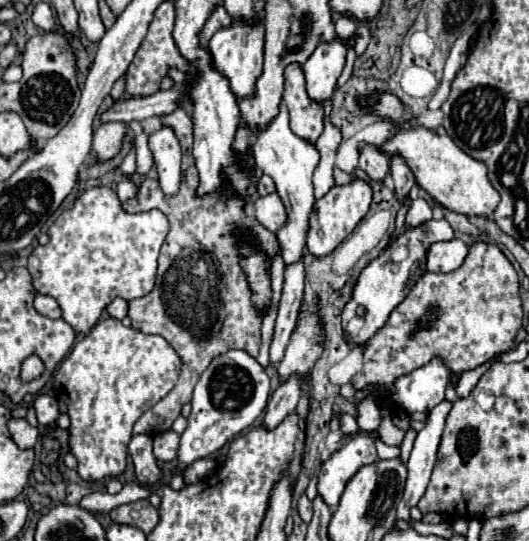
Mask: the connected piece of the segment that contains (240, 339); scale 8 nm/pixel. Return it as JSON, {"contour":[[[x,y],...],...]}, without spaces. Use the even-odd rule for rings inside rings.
{"contour":[[[180,107],[174,113],[164,115],[162,123],[170,125],[174,129],[174,133],[180,141],[180,147],[182,147],[184,157],[182,157],[180,191],[174,197],[166,197],[162,193],[160,185],[158,185],[158,179],[146,177],[144,183],[140,185],[136,197],[122,203],[122,209],[126,209],[126,213],[142,213],[142,211],[150,211],[150,209],[160,209],[170,221],[168,237],[166,237],[166,241],[160,249],[160,265],[158,265],[156,287],[150,291],[150,295],[128,301],[128,317],[132,319],[132,329],[164,337],[182,359],[182,371],[180,371],[180,379],[178,379],[176,387],[164,399],[160,399],[152,409],[142,413],[142,417],[134,425],[134,435],[146,433],[150,437],[154,437],[162,431],[168,431],[172,427],[174,419],[180,415],[180,407],[192,399],[192,391],[194,391],[198,377],[204,373],[204,369],[210,365],[210,361],[214,357],[218,357],[218,355],[222,355],[230,349],[240,349],[240,351],[246,351],[250,357],[258,357],[260,327],[262,327],[264,311],[258,309],[252,303],[250,283],[246,281],[246,273],[242,273],[242,265],[240,265],[242,255],[238,253],[238,245],[242,241],[254,241],[254,245],[258,249],[262,249],[270,259],[274,259],[276,253],[278,253],[276,235],[272,231],[268,231],[266,227],[262,227],[258,223],[258,219],[246,211],[246,201],[242,201],[234,191],[230,191],[230,195],[228,193],[208,193],[208,195],[198,197],[198,193],[196,193],[198,171],[194,167],[194,157],[192,157],[194,131],[192,131],[192,119],[190,119],[188,111]],[[186,249],[190,249],[190,269],[170,269],[174,265],[174,261],[180,257],[180,253],[184,253]]]}

